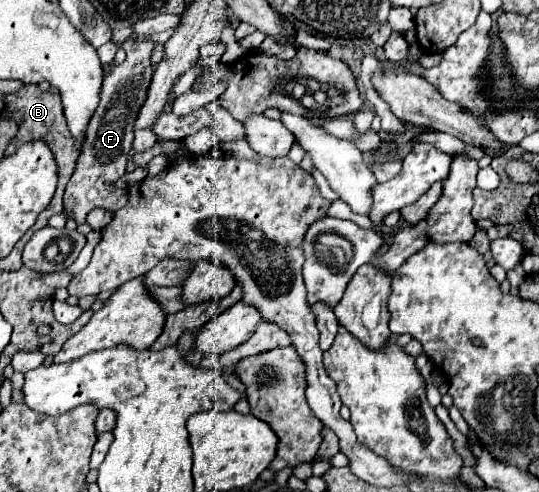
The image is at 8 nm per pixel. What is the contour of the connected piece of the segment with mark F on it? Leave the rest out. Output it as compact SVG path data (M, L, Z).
M127 41L123 43L127 53L125 63L117 65L107 73L101 87L101 103L87 127L87 139L81 147L81 155L77 159L77 167L65 187L63 195L63 213L73 219L77 225L85 221L85 215L97 205L109 205L109 211L117 211L127 203L127 193L115 189L111 183L117 181L127 167L131 143L133 143L133 123L141 105L145 103L147 89L151 85L153 67L149 63L151 57L151 41Z

